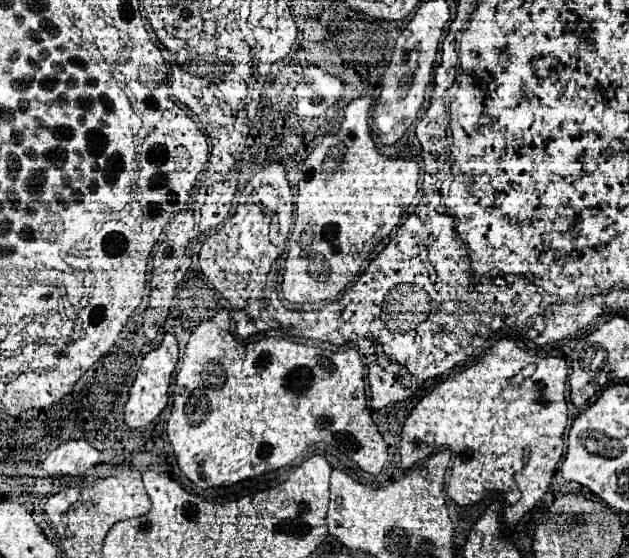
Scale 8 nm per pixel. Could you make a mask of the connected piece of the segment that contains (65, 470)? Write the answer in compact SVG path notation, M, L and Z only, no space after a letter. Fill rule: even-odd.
M70 440L60 444L42 464L46 476L82 476L98 464L100 452L84 440Z

